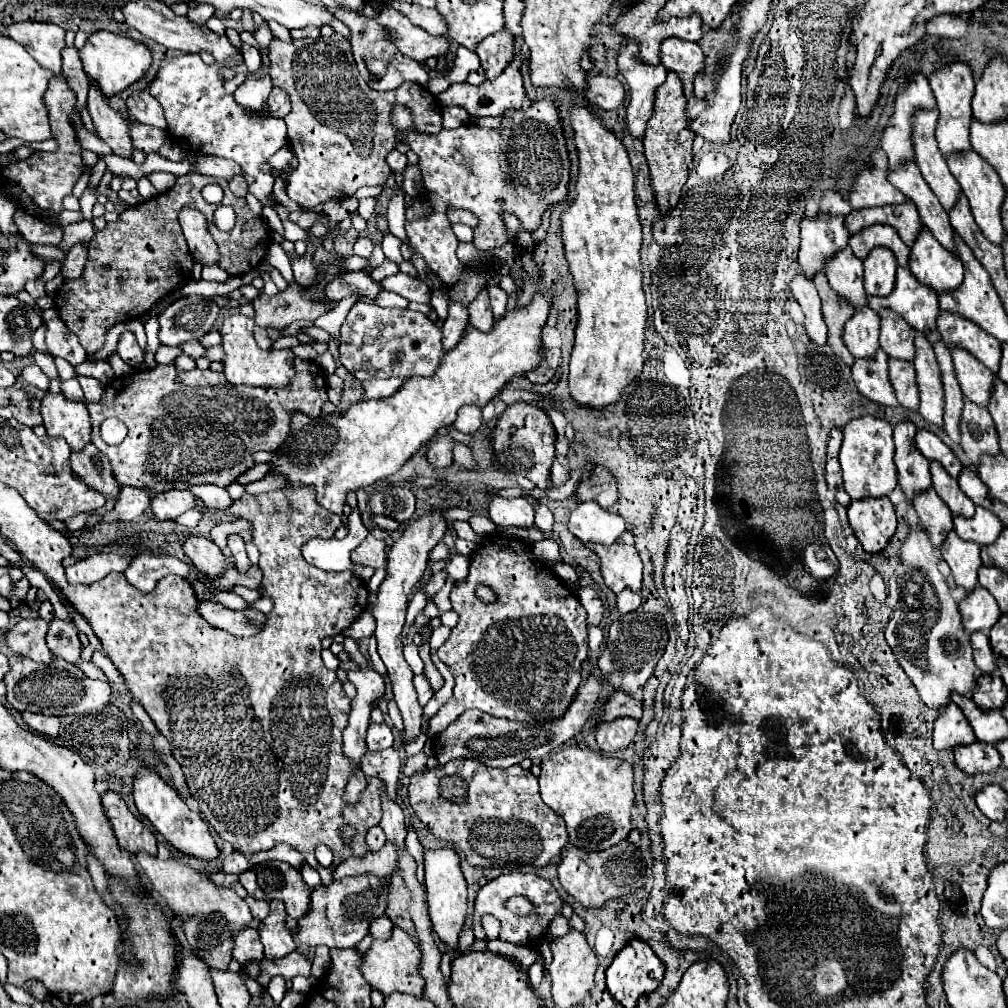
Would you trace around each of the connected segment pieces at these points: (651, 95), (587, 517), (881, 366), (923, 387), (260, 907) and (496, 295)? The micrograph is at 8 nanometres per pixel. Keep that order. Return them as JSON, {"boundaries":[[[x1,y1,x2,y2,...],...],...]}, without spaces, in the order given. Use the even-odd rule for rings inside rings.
{"boundaries":[[[629,40,619,54,617,60,619,72,625,76,629,84,629,106,627,106,627,128,635,138,641,138,645,132,645,124,651,118,653,102,655,102,655,88,665,80,665,68,661,64,641,64,637,60,637,42]],[[583,502,571,512,569,528,575,528,575,536,583,542,613,544,625,532,625,520,599,504]],[[879,350,873,358,863,358,855,360,851,372,857,390,883,406,897,406,897,396,893,396,893,386,889,384,889,374,887,374,887,354]],[[915,336,915,370,917,370,917,386,919,386,919,398,921,408,919,414,937,428,943,428,943,388,941,388,941,372,937,368,937,356,933,356,933,346,925,336]],[[247,896,245,902,249,904,253,918,261,918,261,920,263,920,265,916,269,916,269,902,267,902,267,900,255,900,255,898]],[[493,286,493,288,489,288,489,298,491,298,493,316,501,318,505,314,505,308,507,308,507,294,505,294,505,290,501,290,499,286]]]}

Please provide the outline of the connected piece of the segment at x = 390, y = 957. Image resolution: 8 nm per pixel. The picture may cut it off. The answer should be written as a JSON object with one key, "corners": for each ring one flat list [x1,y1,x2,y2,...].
{"corners":[[393,928,393,936,389,940,373,940,361,964,361,972,365,980,385,996,389,996,391,992,423,996,425,980,421,980,419,966,421,966,421,948,411,940,411,936,405,930]]}

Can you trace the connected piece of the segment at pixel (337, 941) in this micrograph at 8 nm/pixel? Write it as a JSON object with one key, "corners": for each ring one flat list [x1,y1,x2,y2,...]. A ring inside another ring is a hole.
{"corners":[[371,872,343,878,329,886,317,886,311,894,311,912,299,920,297,938,309,946,325,944,329,948,355,948,369,934,371,920,385,914,387,894,389,884,385,888]]}

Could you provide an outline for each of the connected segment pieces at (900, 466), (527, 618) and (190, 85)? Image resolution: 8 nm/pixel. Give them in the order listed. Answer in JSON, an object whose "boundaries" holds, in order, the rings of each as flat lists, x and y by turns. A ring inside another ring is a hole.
{"boundaries":[[[901,422,895,426,895,464,899,474,899,486,909,500,931,488,929,460,913,444,917,428,913,422]],[[501,532,483,536,469,560,469,576,451,590,451,604,459,614,459,622,437,650,437,656,447,664,455,678,455,690,453,698,431,718,431,736,443,732,467,708,477,708,509,720,551,720,561,716,583,680,581,664,587,658,585,610,581,608,577,594,555,576,551,566,535,558,531,546,519,538,507,538],[479,586,491,588,497,600,491,604,479,600,475,594]],[[195,54,165,58,155,80,149,84,149,90,165,110,167,134,171,142,177,142,187,150,187,154,207,154,235,160,247,176,255,178,255,182,251,184,251,192,257,196,257,200,263,206,277,206,277,202,271,200,273,176,263,174,259,166,287,144,285,122,279,118,255,120,247,116,245,108,239,106,233,96,225,94,223,80,217,70,235,68,237,64,241,64,241,56,229,60,227,64,211,66,207,66]]]}

